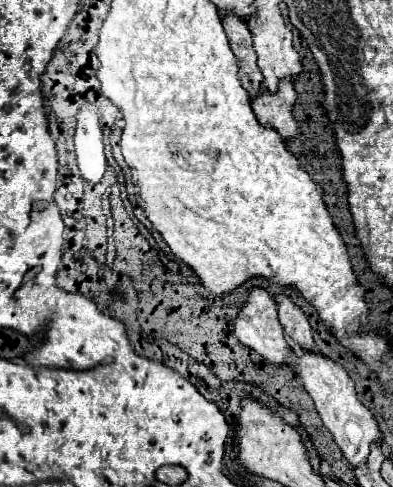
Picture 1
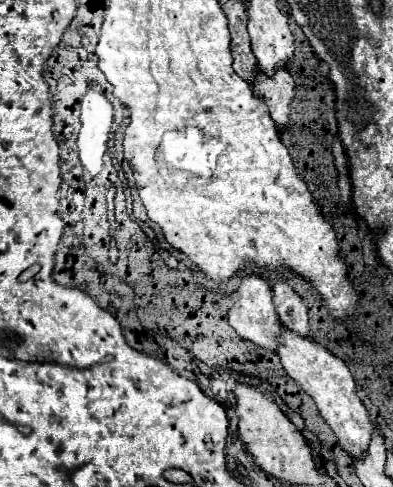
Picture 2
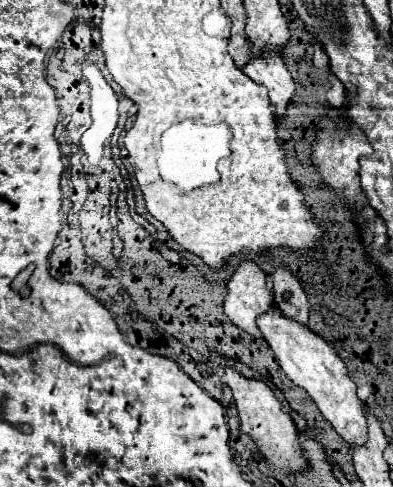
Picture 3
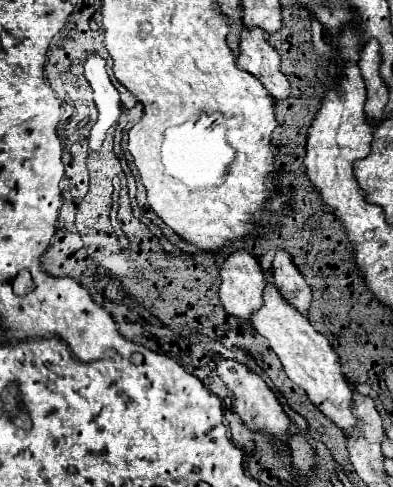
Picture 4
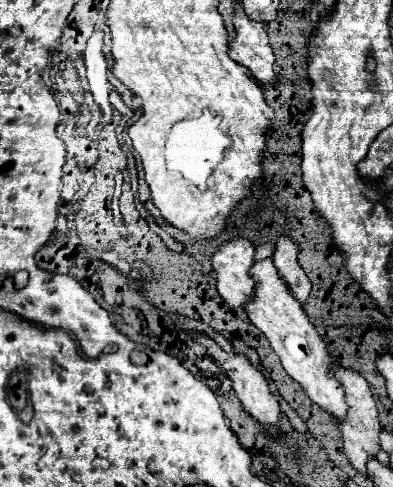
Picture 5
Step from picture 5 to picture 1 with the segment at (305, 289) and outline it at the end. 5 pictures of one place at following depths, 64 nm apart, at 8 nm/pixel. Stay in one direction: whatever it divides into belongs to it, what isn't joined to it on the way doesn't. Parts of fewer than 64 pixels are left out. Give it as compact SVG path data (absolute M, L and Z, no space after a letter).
M288 294L278 296L278 316L280 324L284 326L286 336L298 344L304 350L314 350L314 340L312 340L312 328L306 320L306 314L302 308L298 308Z

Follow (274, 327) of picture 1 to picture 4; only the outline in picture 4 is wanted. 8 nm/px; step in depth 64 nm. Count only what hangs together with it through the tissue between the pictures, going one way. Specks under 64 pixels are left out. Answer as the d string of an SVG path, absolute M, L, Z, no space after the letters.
M236 250L220 262L220 300L228 314L250 324L250 314L262 304L264 276L248 250Z

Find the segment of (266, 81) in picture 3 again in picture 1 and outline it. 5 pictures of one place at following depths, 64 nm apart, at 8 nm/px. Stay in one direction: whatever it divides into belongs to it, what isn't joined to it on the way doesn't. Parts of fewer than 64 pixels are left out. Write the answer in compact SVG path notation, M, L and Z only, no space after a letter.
M280 80L276 92L262 88L262 92L252 100L252 108L262 124L272 124L278 134L288 140L298 134L298 124L292 116L294 100L296 90L292 80Z

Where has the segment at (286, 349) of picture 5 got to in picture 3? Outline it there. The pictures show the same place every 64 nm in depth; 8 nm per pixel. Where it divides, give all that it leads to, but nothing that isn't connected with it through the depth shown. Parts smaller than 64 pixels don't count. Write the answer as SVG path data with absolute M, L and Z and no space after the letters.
M274 302L268 312L258 316L256 324L258 324L264 340L274 350L284 374L294 384L302 386L308 392L308 396L316 402L318 410L322 412L322 416L326 420L330 420L330 424L344 438L344 442L350 446L364 444L366 428L368 428L364 408L362 408L360 398L356 396L356 386L348 378L348 370L346 370L342 358L334 352L334 348L328 346L328 342L322 336L318 336L316 332L312 332L306 324L296 322L294 318L288 318L284 312L280 312L278 304L274 304Z

